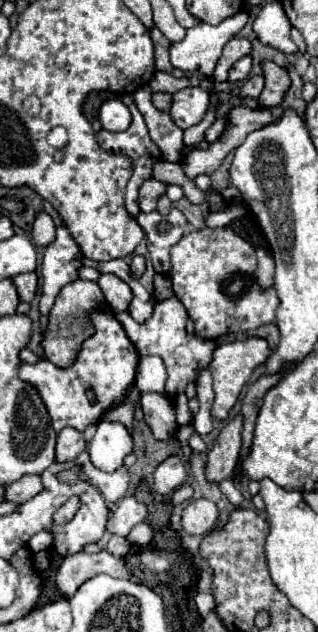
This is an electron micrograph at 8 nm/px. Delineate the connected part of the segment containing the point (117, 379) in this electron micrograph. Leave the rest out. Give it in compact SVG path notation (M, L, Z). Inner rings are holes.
M92 310L90 322L94 326L94 334L80 344L76 362L70 368L58 368L50 360L42 358L36 364L20 364L18 376L20 380L32 384L36 392L42 396L42 402L50 414L52 428L60 432L66 426L72 426L80 432L86 430L86 426L96 424L102 418L102 412L110 408L110 404L118 404L122 396L126 396L126 388L134 384L136 372L138 372L138 360L140 354L130 344L130 338L126 336L126 330L122 324L118 324L116 316L106 310ZM86 388L92 388L96 394L96 404L92 406L86 398Z

